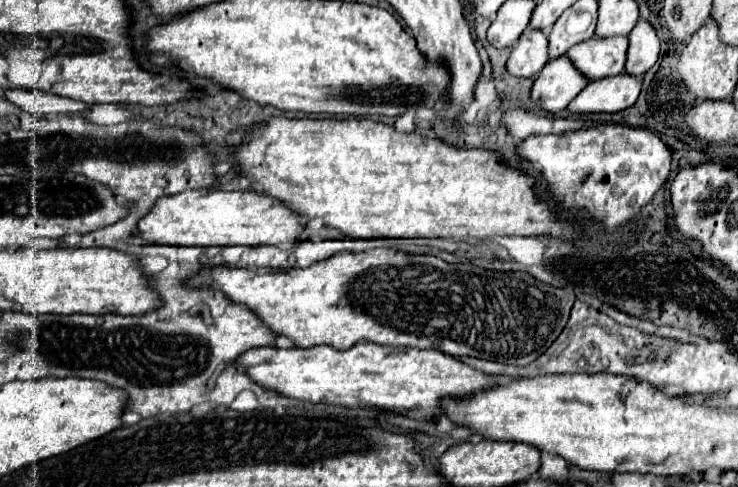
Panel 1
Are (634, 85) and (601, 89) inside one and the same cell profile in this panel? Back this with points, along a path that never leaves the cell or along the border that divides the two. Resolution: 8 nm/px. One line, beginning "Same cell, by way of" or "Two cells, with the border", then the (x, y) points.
Same cell, by way of (611, 96)

